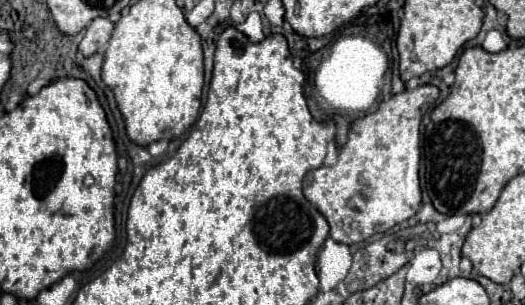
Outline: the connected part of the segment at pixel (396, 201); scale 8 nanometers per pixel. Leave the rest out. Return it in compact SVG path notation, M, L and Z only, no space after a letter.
M419 86L415 90L405 90L401 94L383 100L375 114L369 114L357 120L349 130L349 140L343 150L337 148L335 141L328 144L324 166L307 172L303 180L305 198L317 206L317 210L325 216L329 224L329 236L341 244L357 244L371 238L377 232L385 232L405 220L409 220L422 201L422 191L419 188L419 126L423 118L423 108L431 106L439 96L437 86Z

